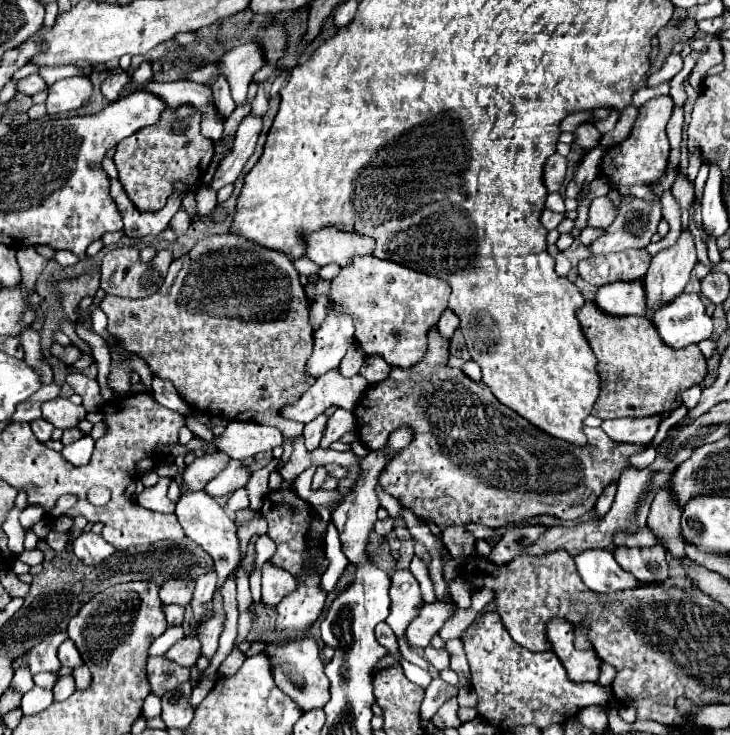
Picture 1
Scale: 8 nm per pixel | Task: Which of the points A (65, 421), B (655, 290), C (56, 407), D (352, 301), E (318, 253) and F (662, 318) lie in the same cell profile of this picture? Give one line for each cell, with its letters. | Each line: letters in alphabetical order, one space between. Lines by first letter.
A C
B
D
E
F

